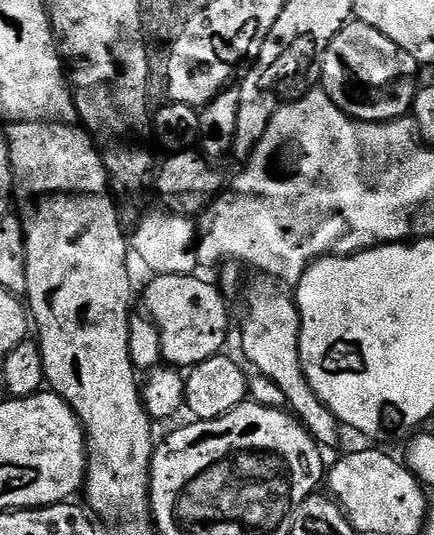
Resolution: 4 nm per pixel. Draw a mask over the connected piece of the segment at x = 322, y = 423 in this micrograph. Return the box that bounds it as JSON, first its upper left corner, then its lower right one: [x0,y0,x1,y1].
[240,275,340,447]

